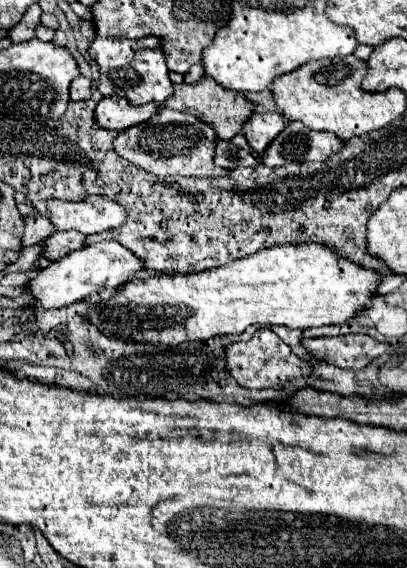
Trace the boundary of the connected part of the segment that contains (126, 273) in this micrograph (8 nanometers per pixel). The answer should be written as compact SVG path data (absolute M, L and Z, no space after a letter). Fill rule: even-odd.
M109 240L85 246L81 250L75 250L59 260L55 260L49 268L41 270L41 274L29 282L29 294L33 296L35 308L61 308L79 300L85 300L89 296L95 296L101 292L101 288L115 288L119 284L131 282L137 272L145 270L145 264L141 258L137 258L131 250L127 250L123 244Z

